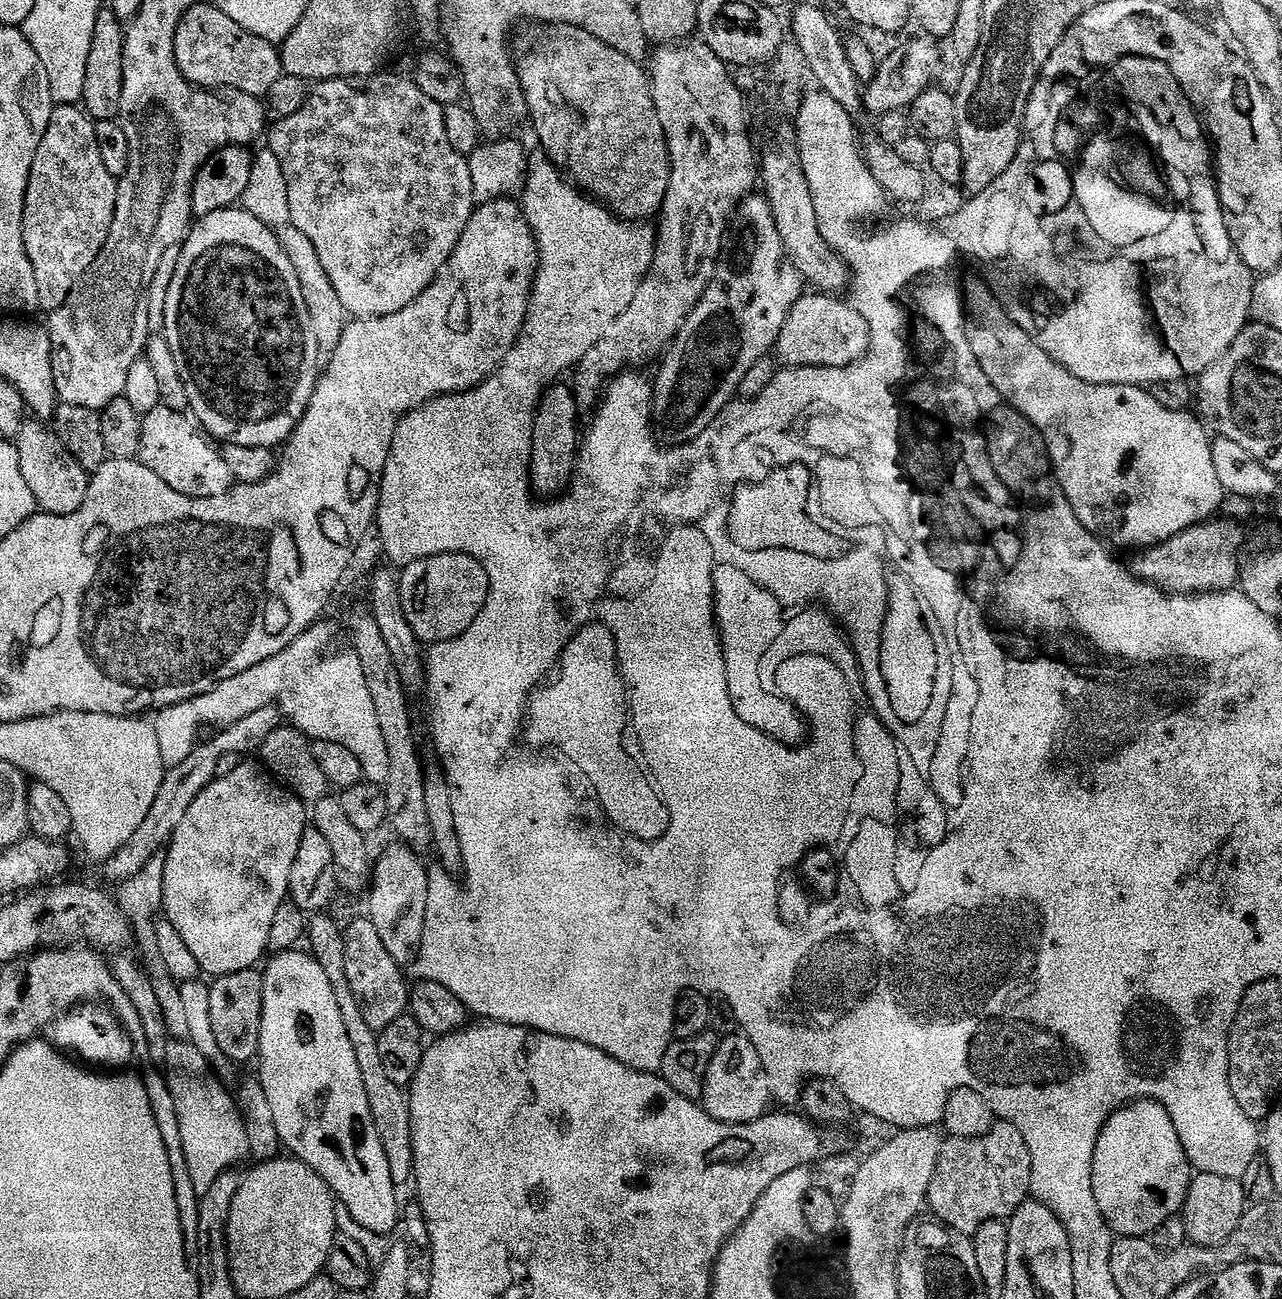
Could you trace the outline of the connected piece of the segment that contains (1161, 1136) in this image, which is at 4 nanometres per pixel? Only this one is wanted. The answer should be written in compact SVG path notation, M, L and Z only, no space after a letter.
M1147 1097L1138 1098L1134 1106L1120 1109L1107 1120L1106 1126L1099 1132L1086 1185L1091 1205L1093 1202L1095 1213L1100 1218L1108 1216L1108 1210L1124 1210L1122 1202L1132 1202L1132 1190L1140 1188L1140 1180L1124 1172L1156 1172L1156 1180L1172 1180L1172 1204L1181 1206L1186 1198L1186 1186L1182 1186L1180 1173L1182 1155L1175 1127L1178 1119L1166 1110L1164 1104L1158 1104L1156 1098Z

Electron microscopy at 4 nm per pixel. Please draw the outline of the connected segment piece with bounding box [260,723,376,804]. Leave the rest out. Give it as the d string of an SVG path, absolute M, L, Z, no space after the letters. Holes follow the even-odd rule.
M287 723L276 727L274 732L263 741L260 747L261 754L270 769L282 776L288 776L291 784L305 799L302 800L305 803L310 802L308 804L321 803L330 794L342 794L351 789L364 788L365 785L376 786L376 782L366 772L364 763L360 763L359 760L356 763L350 762L352 753L343 740L332 736L319 737L315 734L307 738L306 734L303 734L303 728L298 728L293 724ZM308 752L312 756L330 754L332 756L340 755L341 758L330 762L319 762L316 758L308 757Z

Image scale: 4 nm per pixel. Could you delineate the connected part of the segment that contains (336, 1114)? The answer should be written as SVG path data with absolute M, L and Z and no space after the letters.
M284 950L281 956L276 956L268 964L268 969L262 972L263 984L261 986L261 1000L258 1007L258 1021L260 1032L256 1035L256 1050L258 1061L260 1060L260 1088L267 1104L267 1113L274 1115L276 1127L278 1128L275 1139L281 1141L289 1148L291 1155L299 1160L301 1164L315 1172L329 1188L332 1189L332 1195L348 1211L348 1216L352 1219L351 1227L360 1231L368 1231L371 1228L384 1228L392 1220L389 1209L392 1208L391 1196L388 1195L388 1179L386 1179L384 1156L381 1155L381 1145L378 1142L377 1134L374 1131L374 1122L372 1121L371 1110L368 1100L364 1096L363 1086L361 1084L360 1071L356 1056L352 1053L353 1041L350 1039L345 1018L337 1015L337 1003L335 996L327 993L324 987L324 981L315 966L308 964L304 950Z

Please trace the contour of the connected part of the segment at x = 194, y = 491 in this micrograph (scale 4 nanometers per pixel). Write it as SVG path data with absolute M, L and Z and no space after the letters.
M148 414L141 421L141 432L138 435L138 456L141 461L156 463L155 479L171 483L180 496L188 496L194 500L200 500L200 496L220 496L223 499L223 491L216 476L208 466L208 454L210 452L201 435L192 434L174 416L160 416L161 414Z

